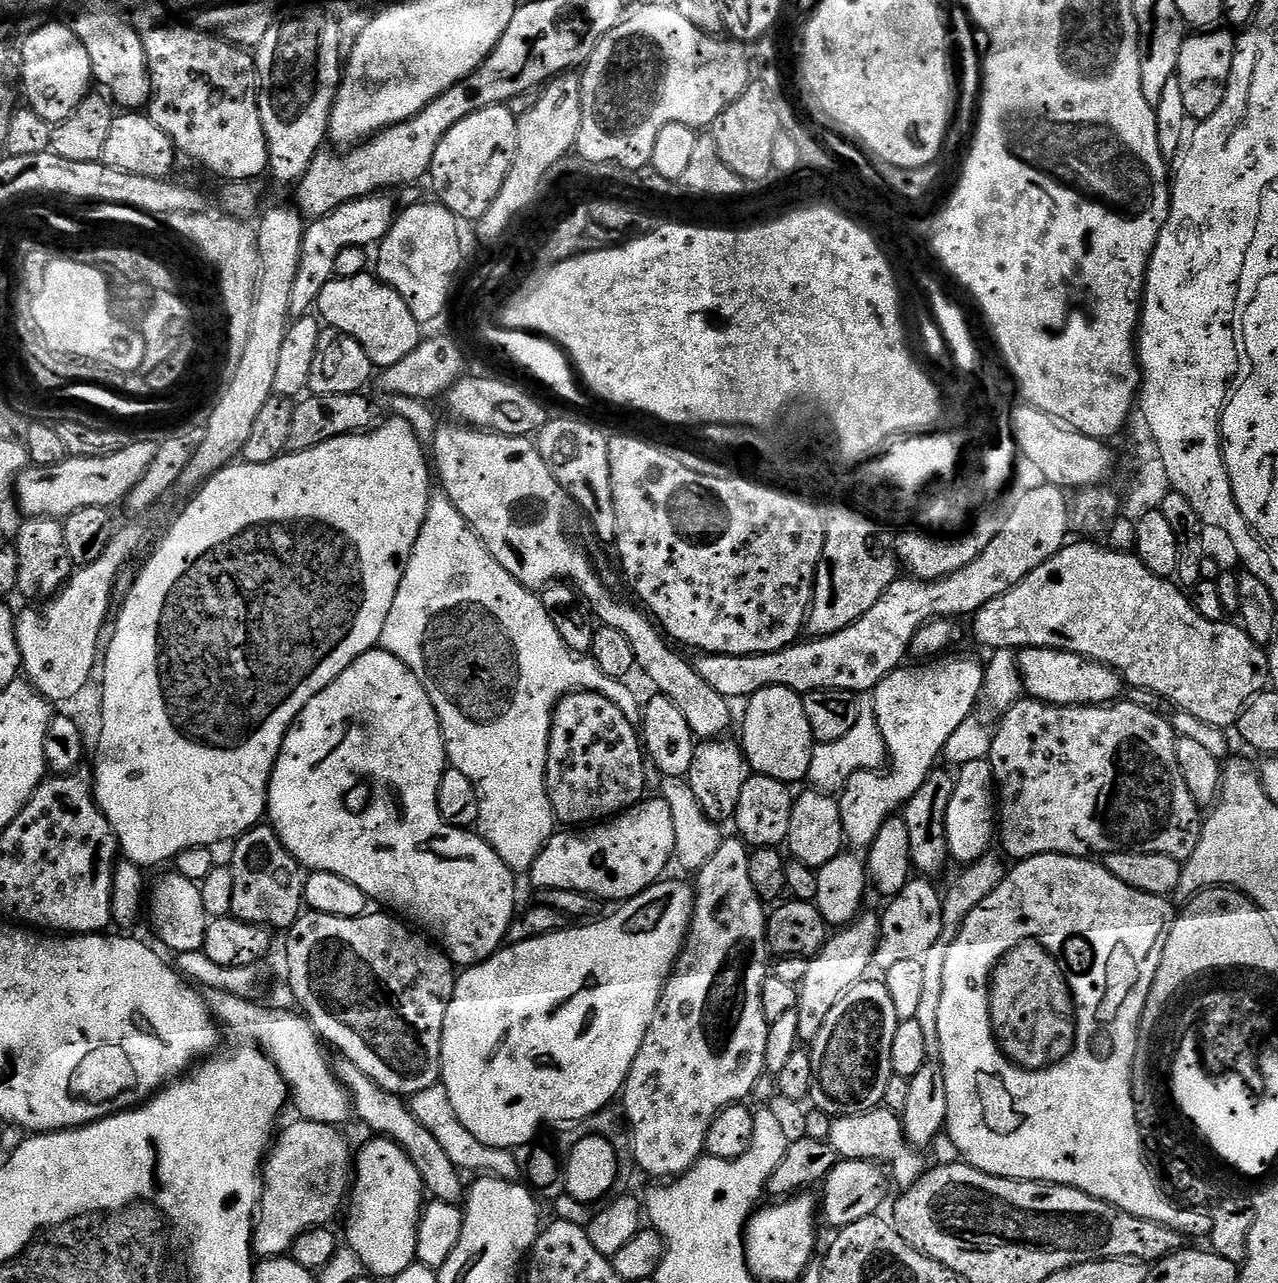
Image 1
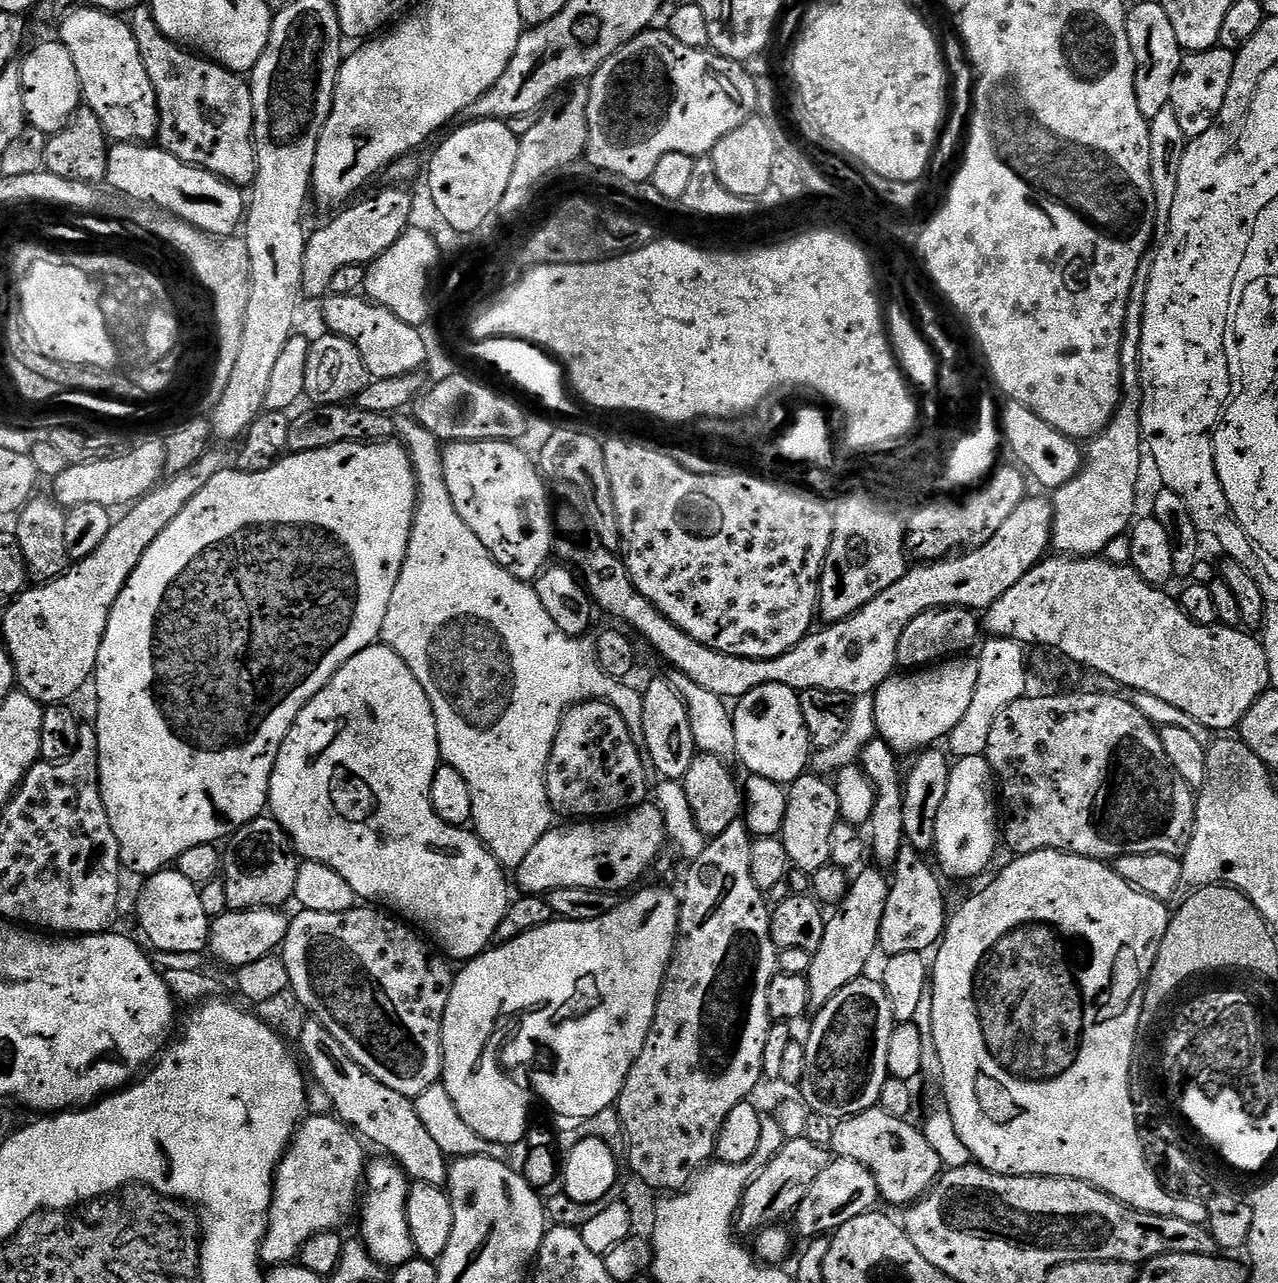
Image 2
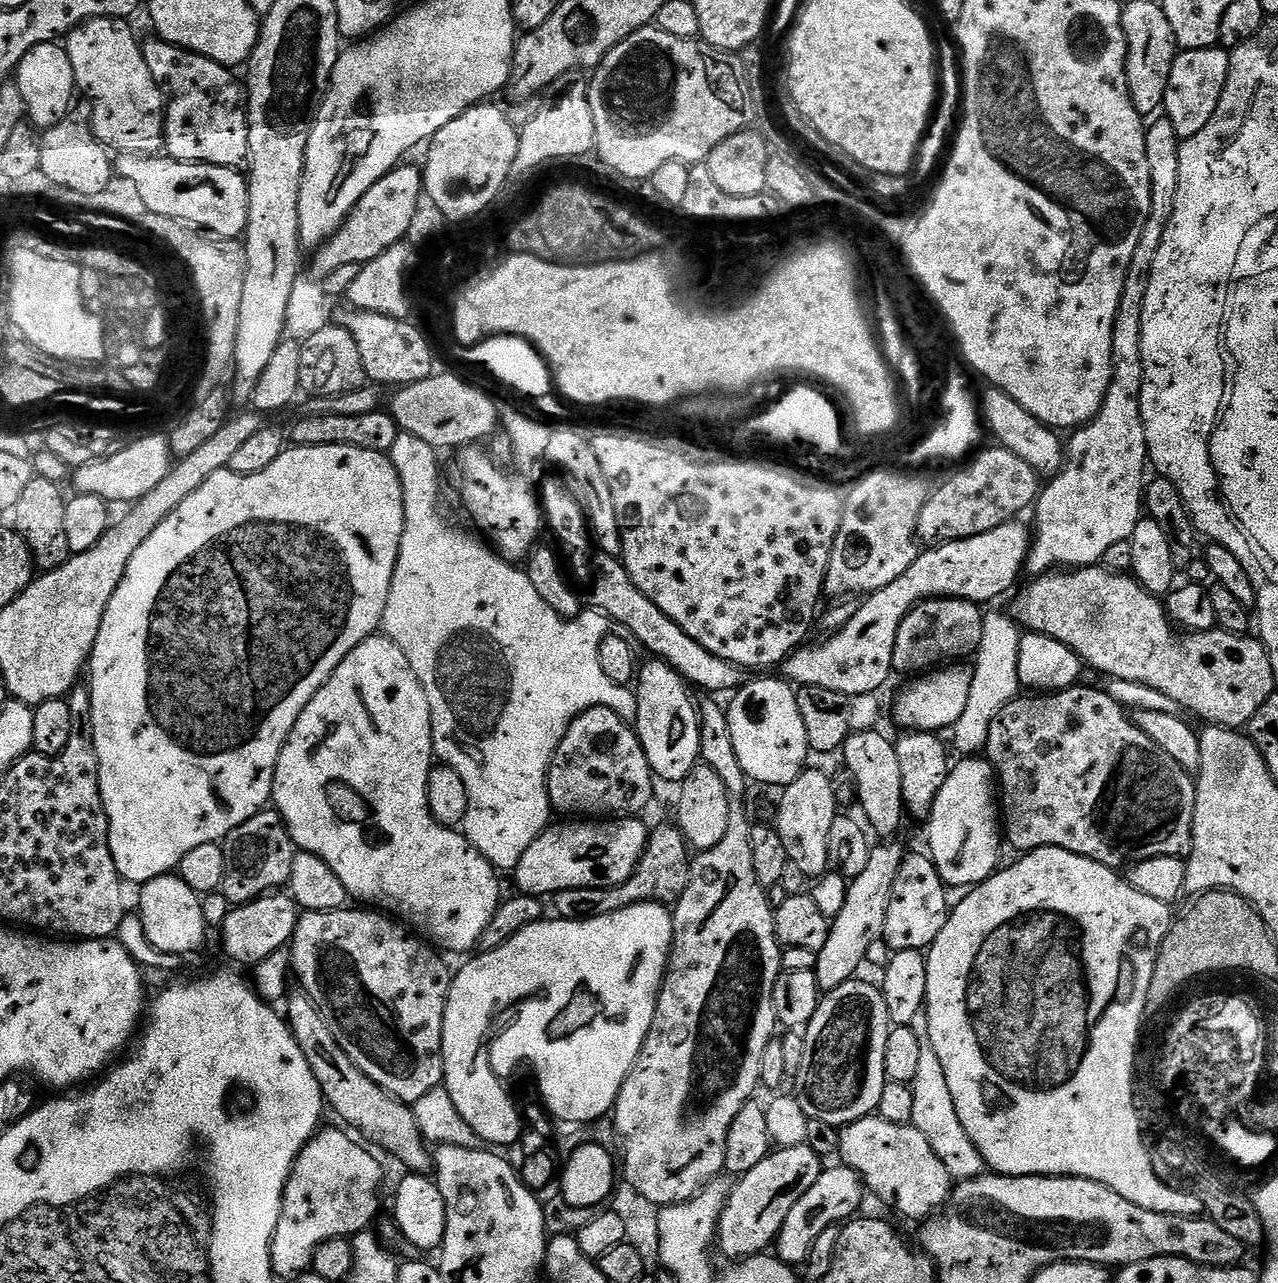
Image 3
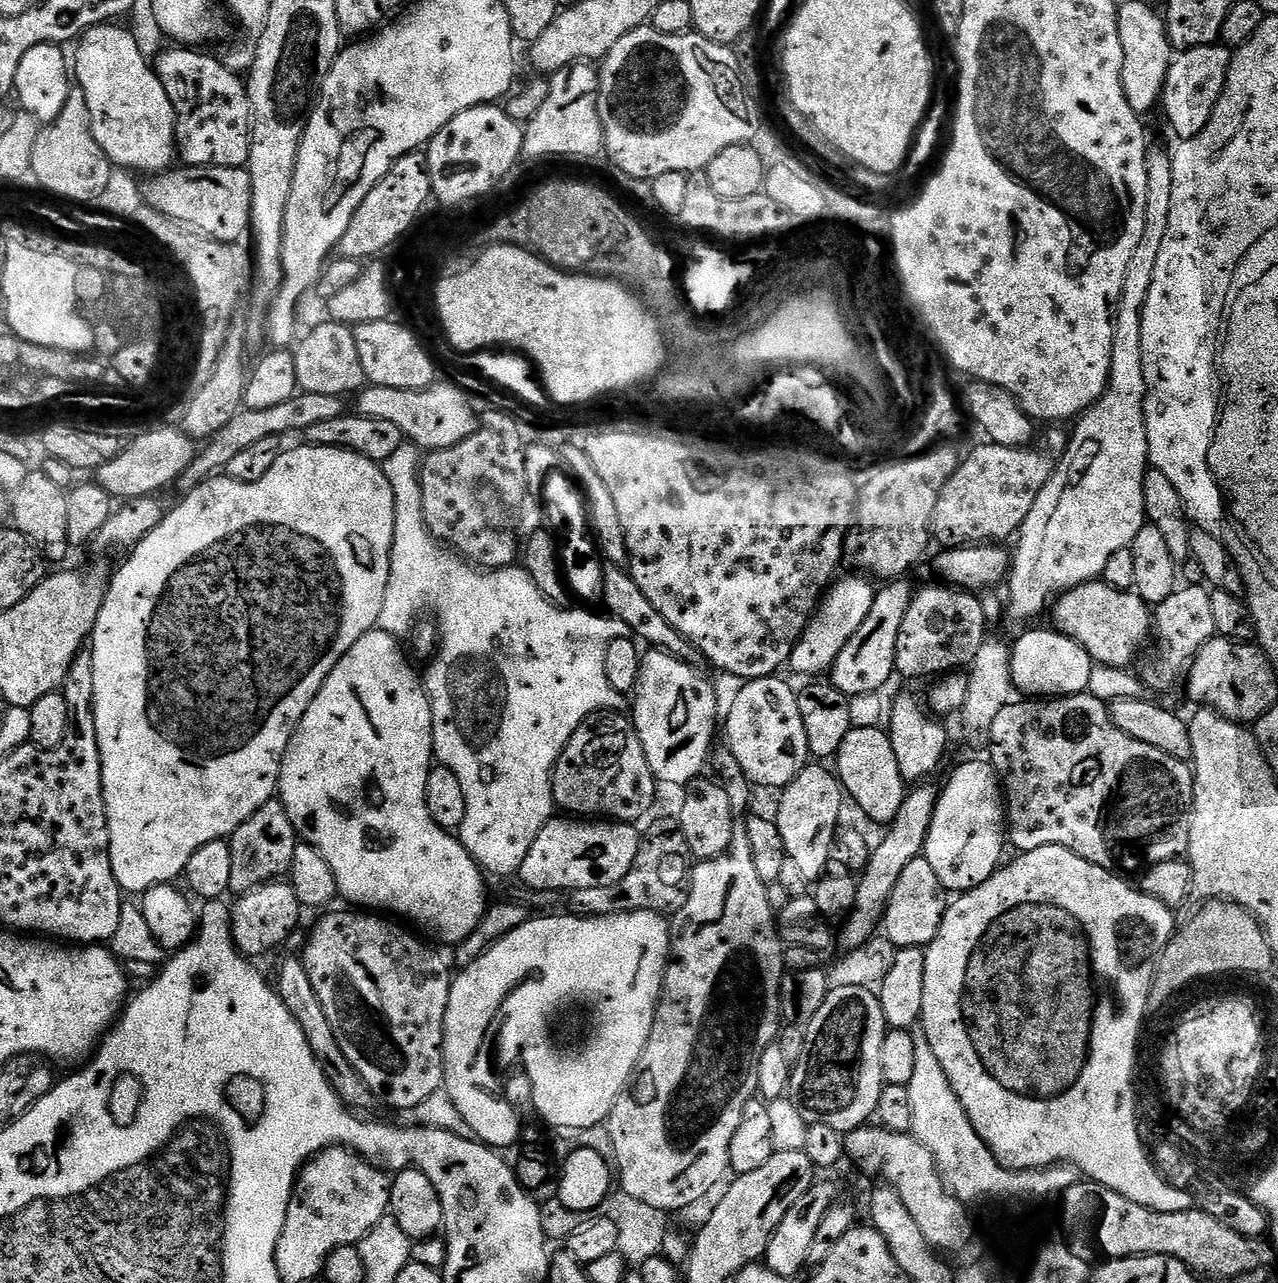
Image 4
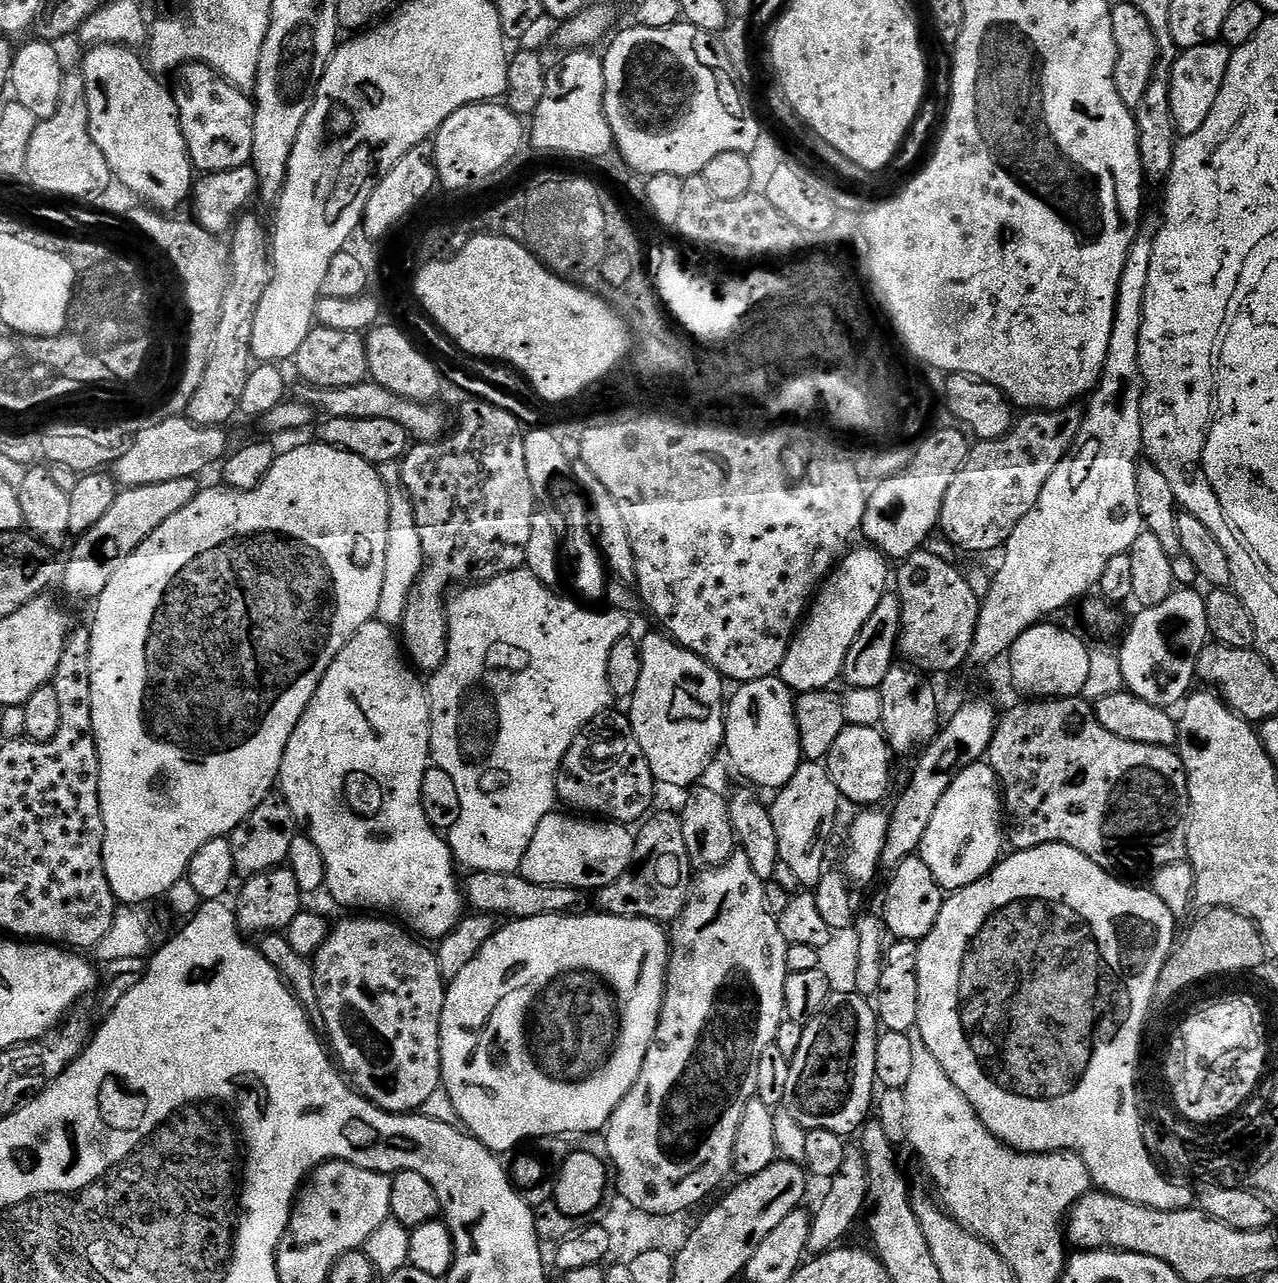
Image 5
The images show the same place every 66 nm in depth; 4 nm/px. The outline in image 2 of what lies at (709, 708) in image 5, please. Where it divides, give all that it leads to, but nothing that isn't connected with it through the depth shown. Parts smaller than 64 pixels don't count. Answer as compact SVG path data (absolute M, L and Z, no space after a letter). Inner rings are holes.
M667 679L650 681L648 689L643 689L642 695L644 697L642 718L646 734L643 747L646 749L647 759L653 769L656 767L661 772L661 777L679 781L686 774L686 770L690 770L690 762L698 755L686 706Z

